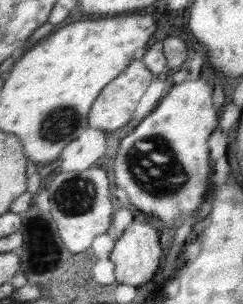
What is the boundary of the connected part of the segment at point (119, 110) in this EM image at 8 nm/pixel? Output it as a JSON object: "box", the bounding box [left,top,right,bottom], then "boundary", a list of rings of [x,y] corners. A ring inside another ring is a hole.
{"box":[91,56,158,130],"boundary":[[[140,56],[133,59],[115,79],[103,87],[91,105],[91,128],[117,130],[127,124],[145,94],[158,76],[151,73]]]}

